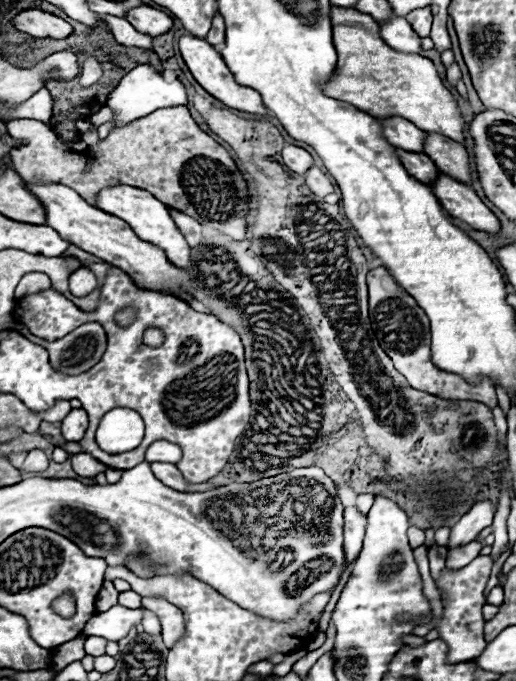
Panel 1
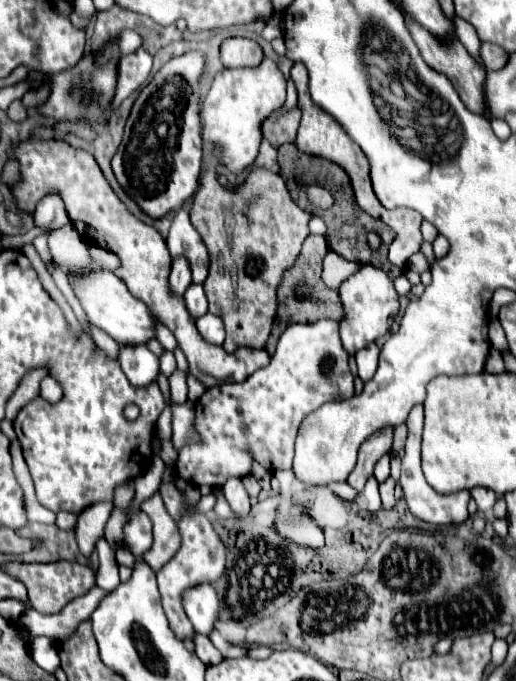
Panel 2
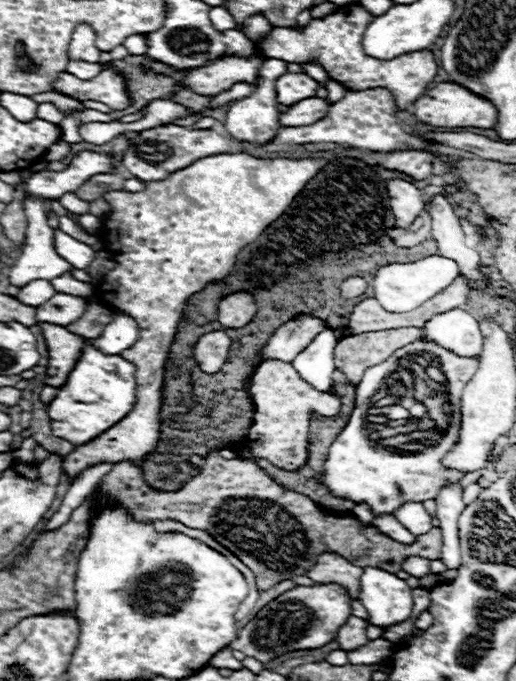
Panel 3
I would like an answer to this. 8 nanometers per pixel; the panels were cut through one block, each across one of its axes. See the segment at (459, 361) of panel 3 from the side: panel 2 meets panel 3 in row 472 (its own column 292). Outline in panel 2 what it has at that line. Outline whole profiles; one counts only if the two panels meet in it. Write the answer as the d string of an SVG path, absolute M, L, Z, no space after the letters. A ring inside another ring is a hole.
M336 320L292 324L280 336L276 352L266 368L254 372L244 382L224 382L208 388L206 394L194 404L194 430L198 432L198 440L180 448L178 460L174 464L174 474L188 484L206 484L212 488L220 488L232 476L244 478L246 474L250 474L252 462L262 464L270 472L290 468L292 464L288 464L288 458L294 454L294 438L300 422L328 400L350 398L354 394L354 378L348 368L348 352L340 342L338 330L340 326ZM324 366L328 366L330 372L324 372Z

